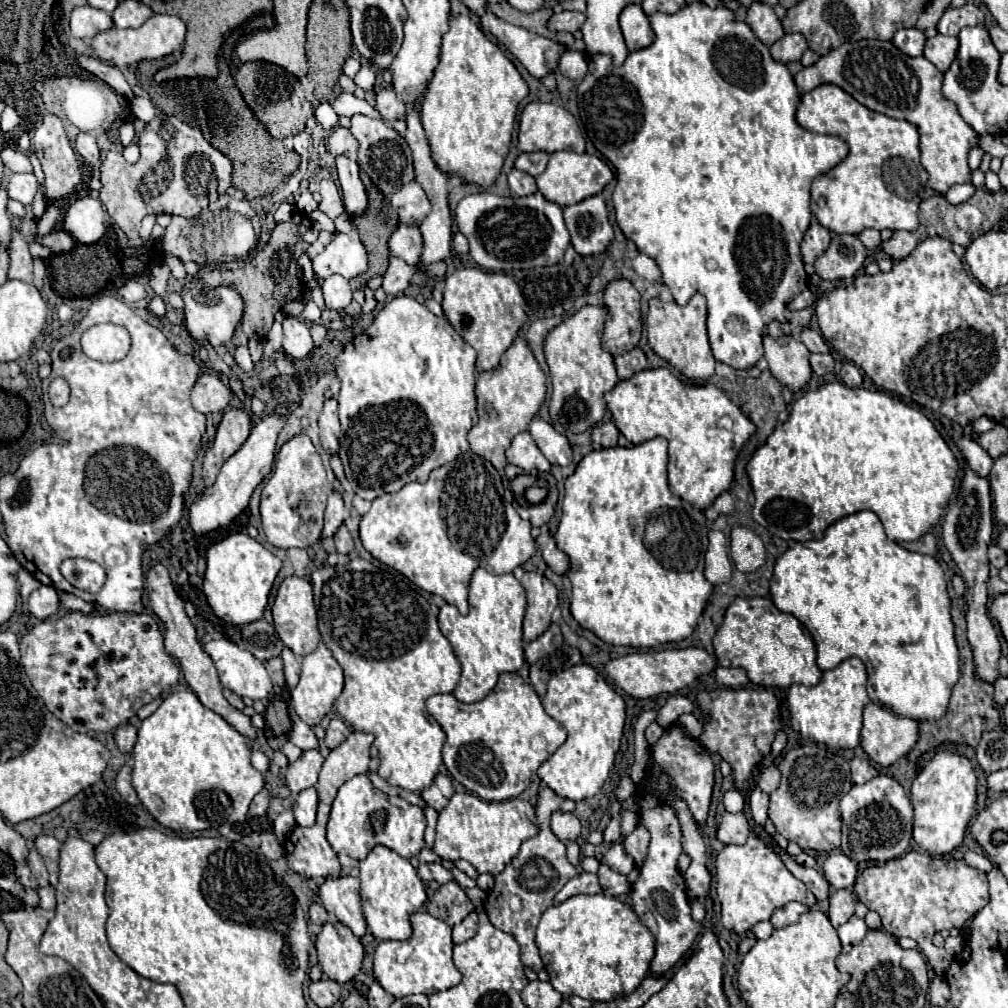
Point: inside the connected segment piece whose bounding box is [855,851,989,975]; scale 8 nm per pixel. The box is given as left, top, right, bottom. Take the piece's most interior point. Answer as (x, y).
(915, 895)

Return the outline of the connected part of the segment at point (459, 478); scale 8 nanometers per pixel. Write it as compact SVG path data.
M467 451L455 461L435 469L425 483L413 481L397 493L377 497L369 513L361 519L359 535L363 547L375 559L397 569L423 591L441 595L447 603L455 605L461 615L467 615L469 611L467 587L477 567L483 567L495 575L511 573L515 567L527 563L537 551L537 543L531 537L531 523L523 521L513 507L509 509L503 505L501 475L487 459L475 455L473 451Z

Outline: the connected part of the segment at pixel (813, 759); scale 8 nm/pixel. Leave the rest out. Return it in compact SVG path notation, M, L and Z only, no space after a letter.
M817 743L791 749L779 763L783 775L777 791L771 793L769 817L775 829L787 839L795 841L801 849L837 851L841 843L841 811L839 799L851 789L849 763Z

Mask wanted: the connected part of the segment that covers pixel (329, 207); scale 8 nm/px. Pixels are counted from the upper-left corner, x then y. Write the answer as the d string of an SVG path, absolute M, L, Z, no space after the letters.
M323 179L321 181L321 187L319 187L319 193L321 193L321 203L319 203L319 209L323 213L327 213L331 219L339 217L345 209L343 209L343 203L341 203L341 195L339 195L339 189L337 185L331 181L331 179Z

